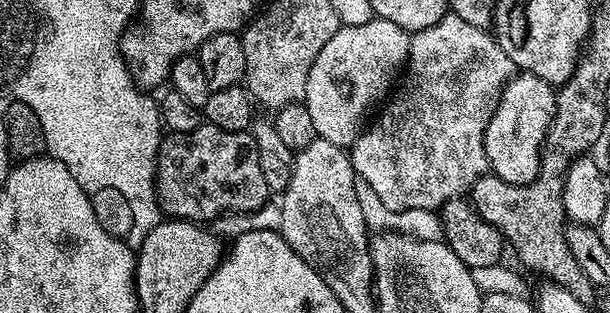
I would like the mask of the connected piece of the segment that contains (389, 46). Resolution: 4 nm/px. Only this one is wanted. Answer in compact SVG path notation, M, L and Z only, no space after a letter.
M373 17L370 21L366 21L366 25L349 27L341 25L334 33L334 37L330 37L330 41L322 45L318 57L314 57L314 65L310 65L310 77L306 81L306 93L302 102L310 109L310 117L314 121L317 136L339 147L351 148L366 126L366 120L369 118L368 110L372 106L375 108L383 104L389 98L394 84L408 66L411 44L409 32L404 31L402 25L394 25L394 21Z

